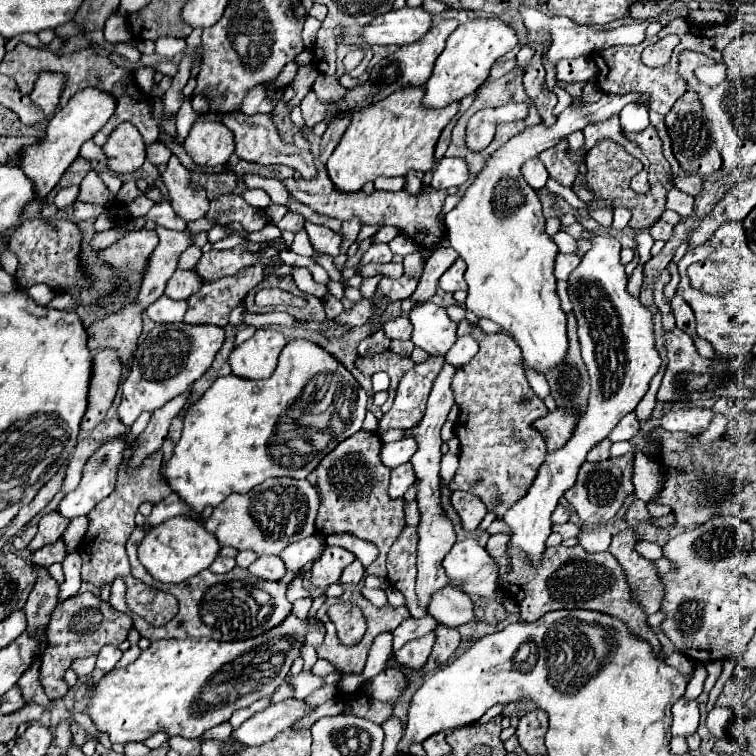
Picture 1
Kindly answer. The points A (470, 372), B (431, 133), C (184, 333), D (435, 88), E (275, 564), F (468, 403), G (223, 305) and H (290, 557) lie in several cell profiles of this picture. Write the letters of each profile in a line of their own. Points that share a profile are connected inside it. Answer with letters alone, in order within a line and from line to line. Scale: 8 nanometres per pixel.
A F
B
C
D
E
G
H

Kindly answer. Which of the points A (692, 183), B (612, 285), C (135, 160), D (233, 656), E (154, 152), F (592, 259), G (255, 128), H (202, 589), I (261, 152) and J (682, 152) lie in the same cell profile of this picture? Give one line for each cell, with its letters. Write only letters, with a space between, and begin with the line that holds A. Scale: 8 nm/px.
A
B F
C
D
E
G I
H
J

